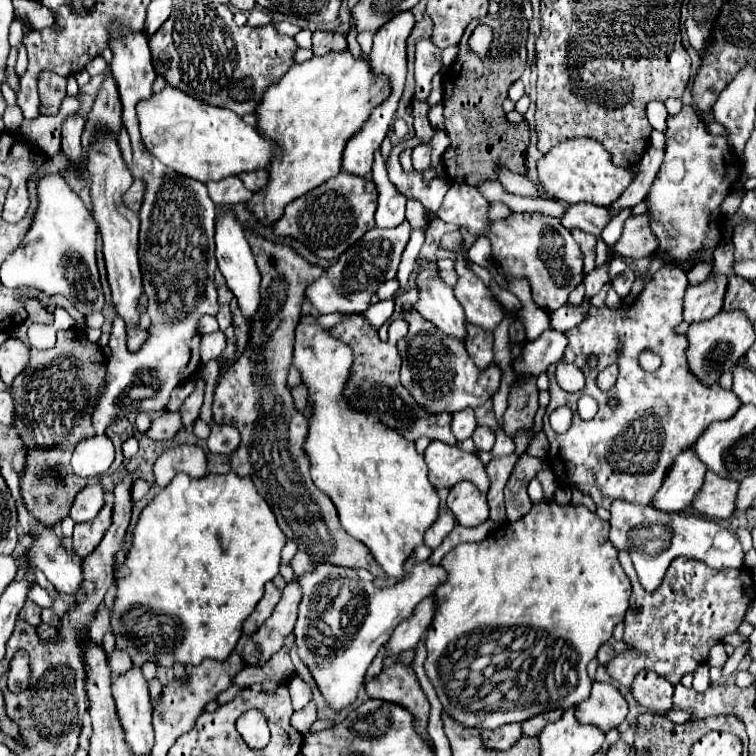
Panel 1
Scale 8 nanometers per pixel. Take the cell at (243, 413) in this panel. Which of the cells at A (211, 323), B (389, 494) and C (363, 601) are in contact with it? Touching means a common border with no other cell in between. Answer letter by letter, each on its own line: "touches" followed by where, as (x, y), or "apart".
A: apart
B: touches (335, 506)
C: touches (336, 565)

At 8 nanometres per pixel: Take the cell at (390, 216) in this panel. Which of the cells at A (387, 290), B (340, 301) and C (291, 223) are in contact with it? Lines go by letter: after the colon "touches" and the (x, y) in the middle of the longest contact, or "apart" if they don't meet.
A: apart
B: touches (385, 227)
C: touches (377, 198)

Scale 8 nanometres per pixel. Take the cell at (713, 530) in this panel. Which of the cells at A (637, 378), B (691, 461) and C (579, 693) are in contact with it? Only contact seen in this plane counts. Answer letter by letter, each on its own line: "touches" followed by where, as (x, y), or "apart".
A: touches (629, 501)
B: touches (665, 510)
C: touches (608, 536)

